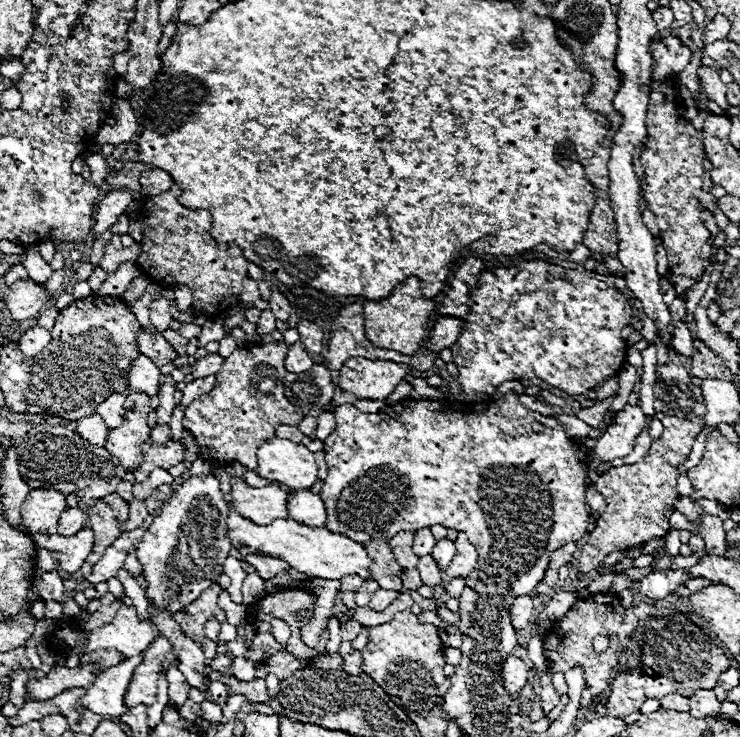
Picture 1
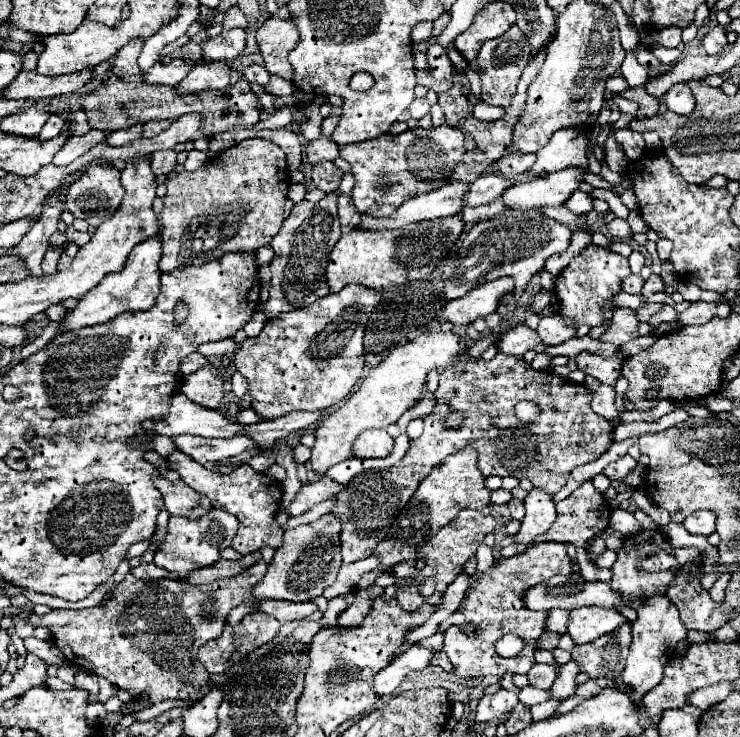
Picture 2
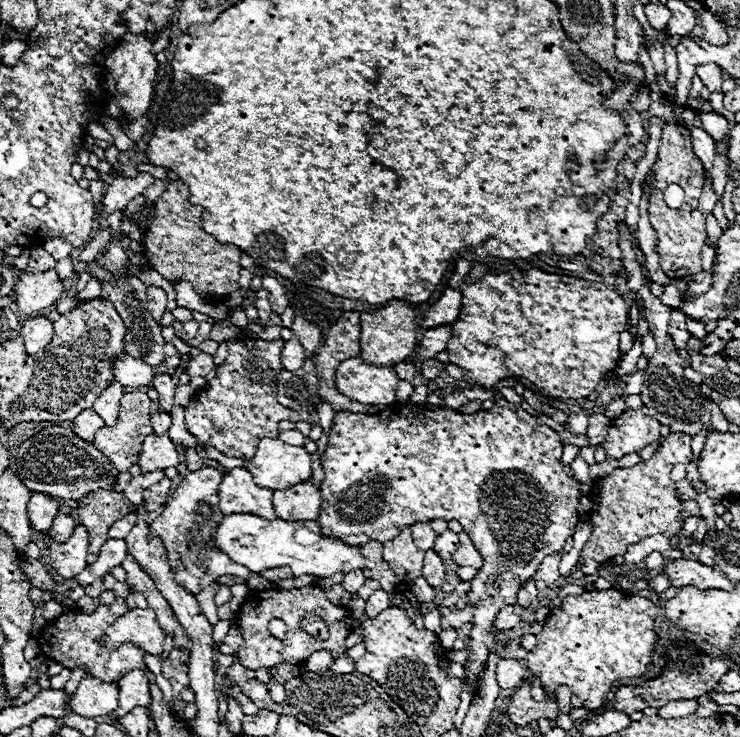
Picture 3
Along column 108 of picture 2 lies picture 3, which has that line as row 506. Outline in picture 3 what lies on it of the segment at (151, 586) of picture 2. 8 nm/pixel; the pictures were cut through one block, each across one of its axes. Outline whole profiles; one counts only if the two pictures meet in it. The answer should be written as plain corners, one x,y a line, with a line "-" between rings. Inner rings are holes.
670,432
662,448
652,454
650,460
638,462
632,468
616,468
606,478
594,482
592,490
592,534
584,544
578,560
578,570
588,576
598,574
600,566
614,556
622,556
630,544
640,542
642,538
664,534
668,538
676,536
684,528
684,518
680,514
682,500
676,494
676,486
670,478
670,470
678,462
690,462
692,456
692,436

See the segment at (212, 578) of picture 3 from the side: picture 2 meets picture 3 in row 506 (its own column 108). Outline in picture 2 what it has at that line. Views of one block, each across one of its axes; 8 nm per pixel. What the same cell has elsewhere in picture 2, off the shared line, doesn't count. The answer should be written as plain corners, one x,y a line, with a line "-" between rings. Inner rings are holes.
92,164
84,170
80,178
76,178
68,188
64,196
66,210
74,214
74,218
82,218
88,222
88,226
98,228
104,220
112,218
116,208
120,206
124,198
124,188
120,184
120,170
116,170
110,164

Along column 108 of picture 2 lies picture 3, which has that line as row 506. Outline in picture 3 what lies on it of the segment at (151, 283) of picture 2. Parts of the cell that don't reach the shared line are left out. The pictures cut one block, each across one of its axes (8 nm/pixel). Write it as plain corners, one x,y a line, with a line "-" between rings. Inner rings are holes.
312,480
272,492
276,516
282,520
316,520
320,514
320,490

